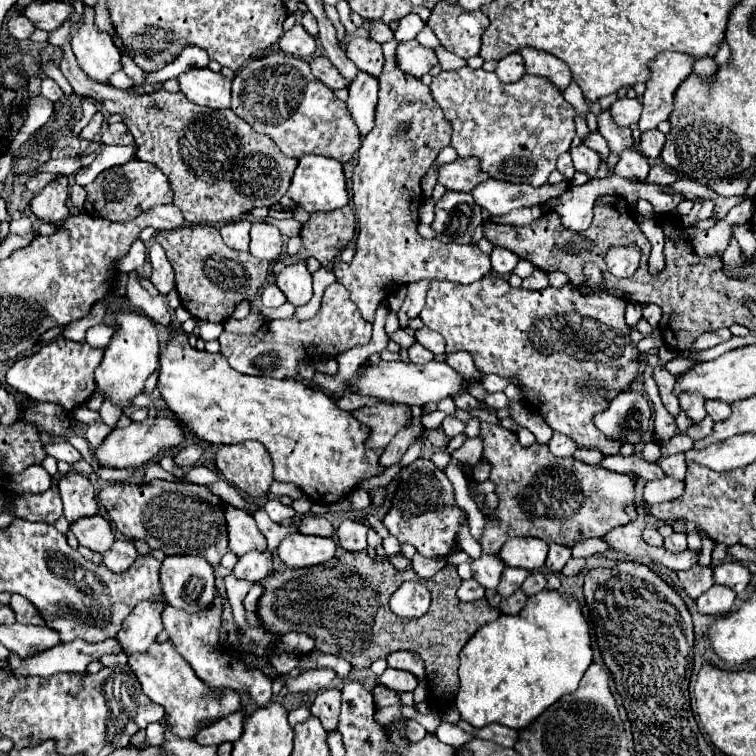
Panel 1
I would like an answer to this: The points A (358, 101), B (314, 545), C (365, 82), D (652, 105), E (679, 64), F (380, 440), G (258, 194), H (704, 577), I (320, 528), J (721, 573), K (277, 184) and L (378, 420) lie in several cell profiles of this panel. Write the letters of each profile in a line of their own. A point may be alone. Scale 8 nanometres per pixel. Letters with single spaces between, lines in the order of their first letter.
A C
B
D E
F L
G K
H
I
J

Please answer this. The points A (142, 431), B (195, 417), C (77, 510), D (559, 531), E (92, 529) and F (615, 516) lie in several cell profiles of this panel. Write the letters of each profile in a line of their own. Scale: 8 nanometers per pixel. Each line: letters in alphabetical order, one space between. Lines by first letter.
A
B
C
D F
E

